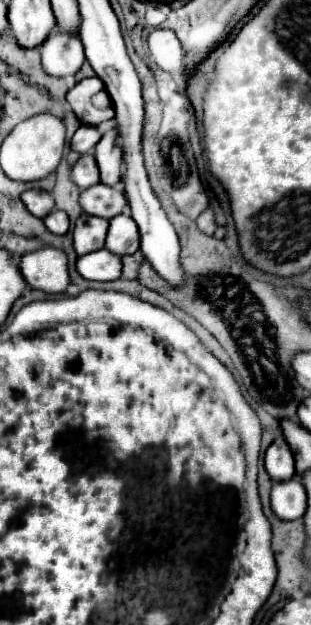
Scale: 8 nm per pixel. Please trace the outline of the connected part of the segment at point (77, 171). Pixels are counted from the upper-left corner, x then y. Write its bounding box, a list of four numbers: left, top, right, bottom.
[72,153,100,189]

